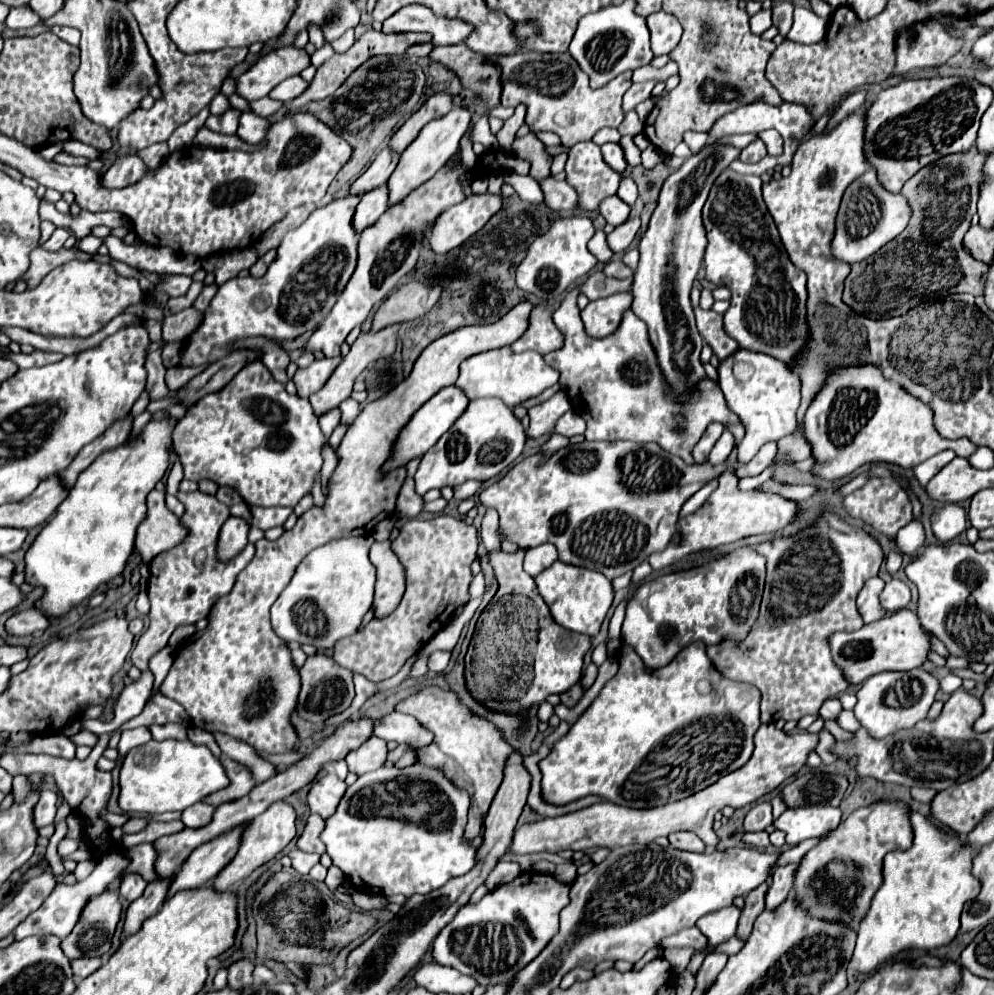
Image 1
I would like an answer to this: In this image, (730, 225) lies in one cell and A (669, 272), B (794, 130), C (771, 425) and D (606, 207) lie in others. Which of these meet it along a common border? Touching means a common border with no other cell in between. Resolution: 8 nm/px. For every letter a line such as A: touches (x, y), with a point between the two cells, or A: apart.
A: touches (701, 214)
B: touches (743, 174)
C: touches (766, 354)
D: apart

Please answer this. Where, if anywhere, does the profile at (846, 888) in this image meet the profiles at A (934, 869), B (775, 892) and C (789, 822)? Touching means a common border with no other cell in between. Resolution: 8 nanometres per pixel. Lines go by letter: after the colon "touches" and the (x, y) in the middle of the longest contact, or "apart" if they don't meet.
A: touches (883, 862)
B: touches (794, 877)
C: touches (832, 829)

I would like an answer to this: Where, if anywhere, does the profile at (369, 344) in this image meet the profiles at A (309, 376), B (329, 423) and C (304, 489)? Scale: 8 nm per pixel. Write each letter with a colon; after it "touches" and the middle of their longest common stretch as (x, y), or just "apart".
A: touches (326, 379)
B: touches (328, 410)
C: touches (311, 407)

